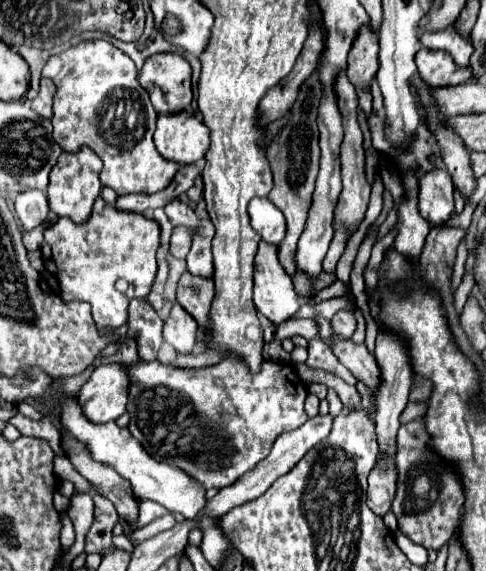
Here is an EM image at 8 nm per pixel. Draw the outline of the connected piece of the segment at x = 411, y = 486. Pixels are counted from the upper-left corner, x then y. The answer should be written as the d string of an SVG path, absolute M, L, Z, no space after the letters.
M421 420L403 424L397 434L397 492L391 512L399 520L399 530L423 548L439 550L453 536L461 510L465 504L465 490L459 472L449 468L449 464L431 448L431 436Z

